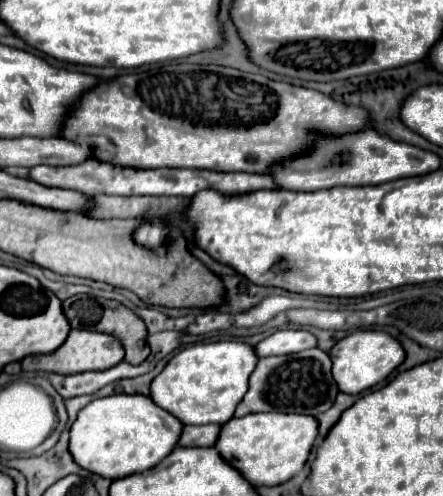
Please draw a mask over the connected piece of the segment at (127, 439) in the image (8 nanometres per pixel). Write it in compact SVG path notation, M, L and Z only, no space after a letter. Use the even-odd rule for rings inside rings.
M112 394L92 400L78 412L78 418L70 428L68 450L80 468L116 480L144 472L164 460L164 456L176 448L182 428L180 420L168 416L162 408L156 408L148 396Z

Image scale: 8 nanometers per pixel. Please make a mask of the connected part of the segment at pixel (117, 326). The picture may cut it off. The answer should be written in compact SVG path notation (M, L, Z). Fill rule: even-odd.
M112 304L110 308L104 306L104 316L100 316L100 324L96 324L96 330L116 336L124 344L124 360L130 364L142 364L150 354L146 342L146 324L122 304Z

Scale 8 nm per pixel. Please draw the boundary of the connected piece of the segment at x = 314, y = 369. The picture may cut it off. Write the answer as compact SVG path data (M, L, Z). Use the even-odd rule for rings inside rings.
M320 348L258 360L256 370L250 376L250 388L244 400L238 404L234 416L246 416L254 412L286 412L286 414L318 416L334 404L338 394L330 370L332 370L330 356Z

